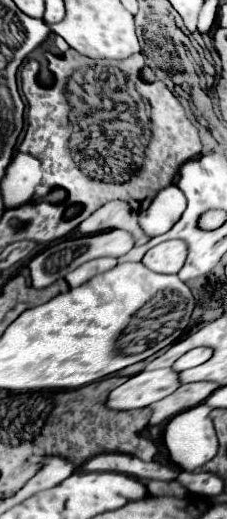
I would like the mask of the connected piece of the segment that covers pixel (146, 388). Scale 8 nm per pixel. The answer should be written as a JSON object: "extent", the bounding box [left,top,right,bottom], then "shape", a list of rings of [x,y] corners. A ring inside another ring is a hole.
{"extent":[106,368,179,411],"shape":[[[170,368],[152,372],[144,370],[126,380],[122,386],[114,388],[106,400],[106,406],[117,411],[144,408],[172,394],[179,386],[178,374]]]}

